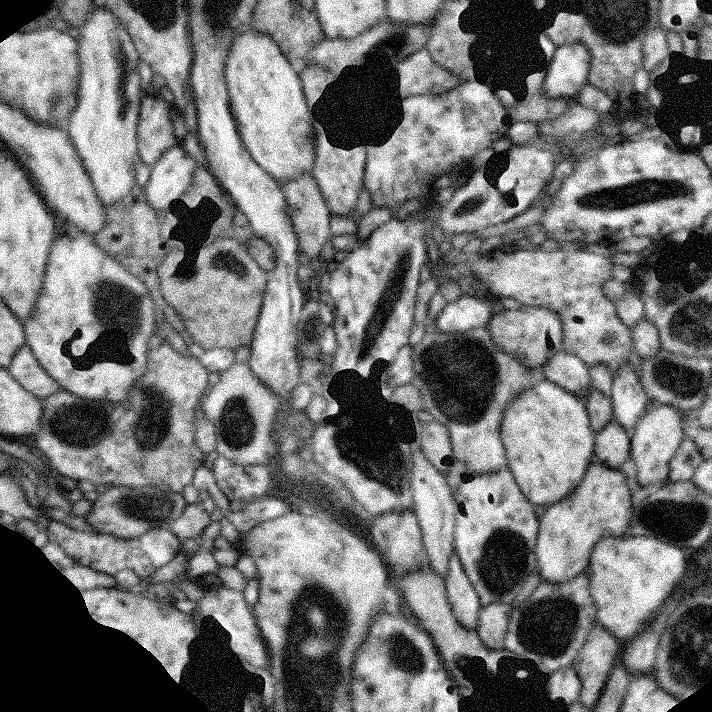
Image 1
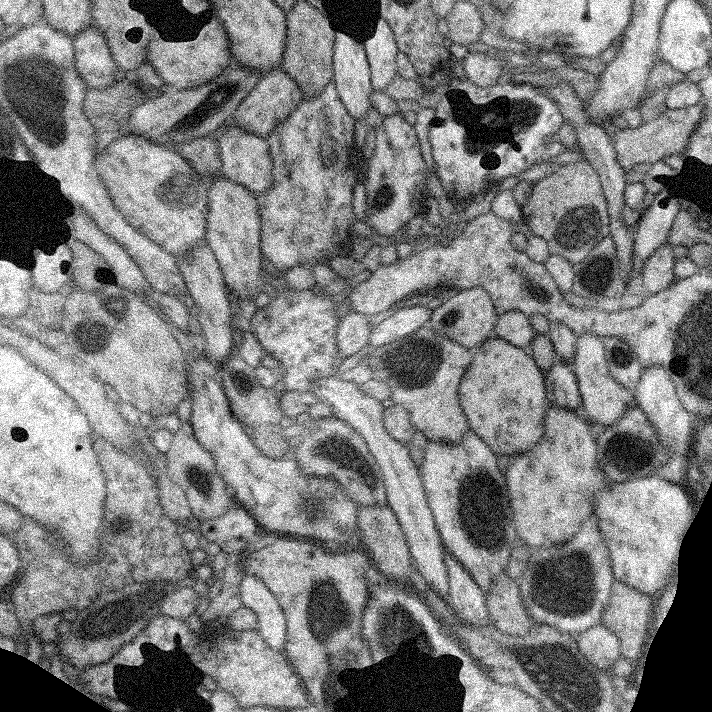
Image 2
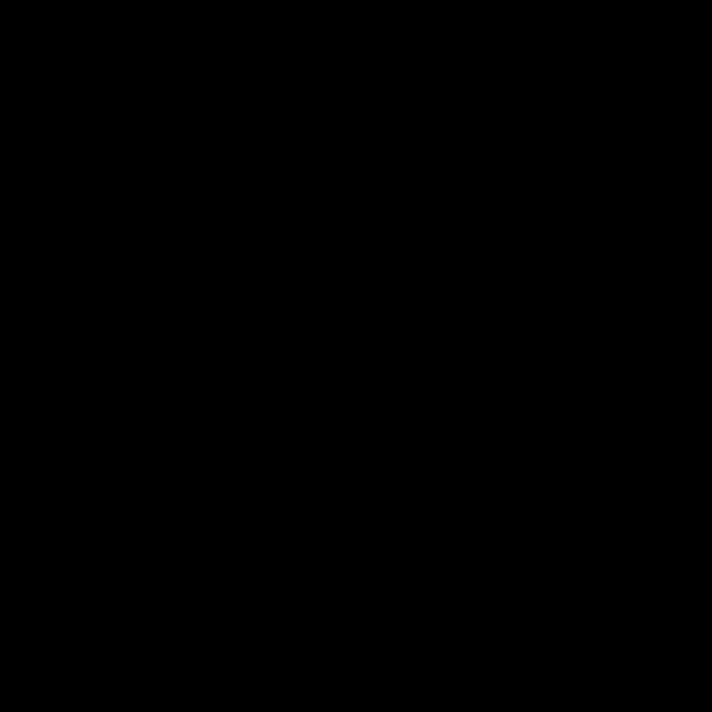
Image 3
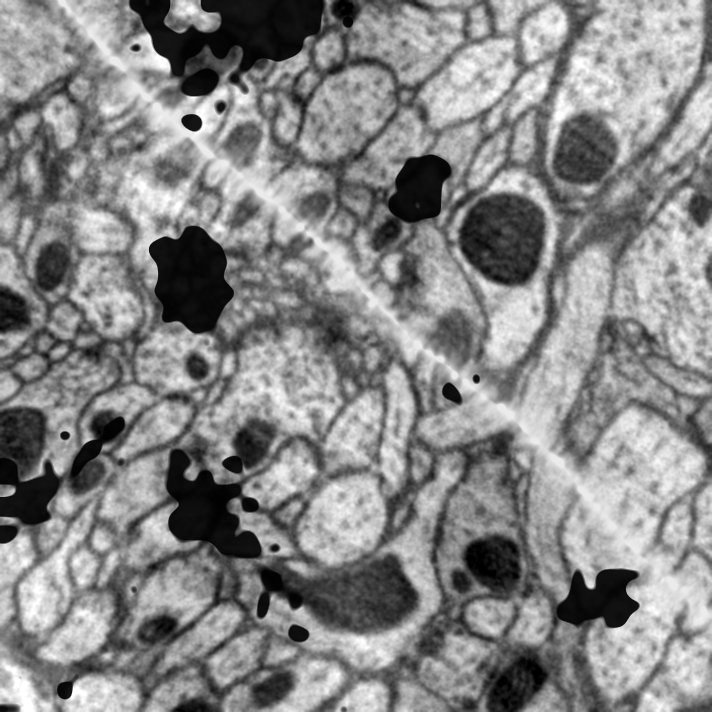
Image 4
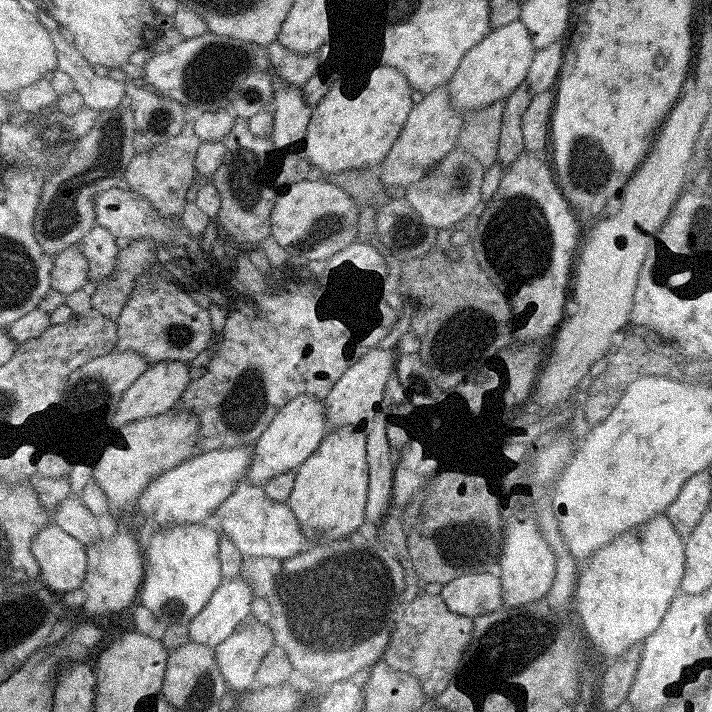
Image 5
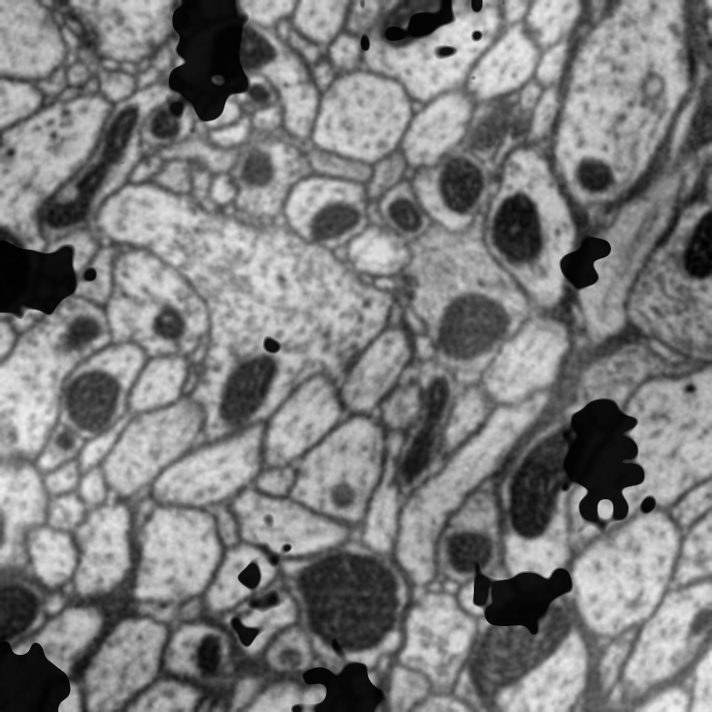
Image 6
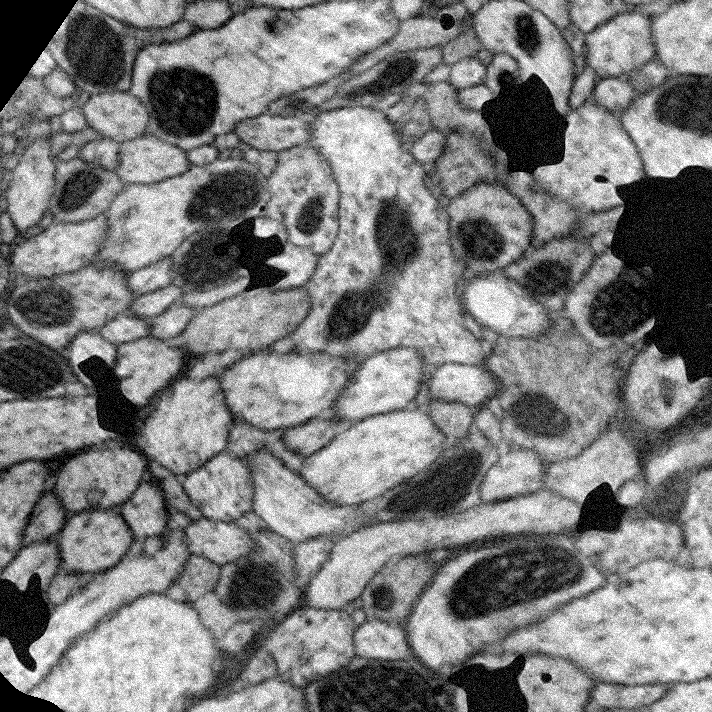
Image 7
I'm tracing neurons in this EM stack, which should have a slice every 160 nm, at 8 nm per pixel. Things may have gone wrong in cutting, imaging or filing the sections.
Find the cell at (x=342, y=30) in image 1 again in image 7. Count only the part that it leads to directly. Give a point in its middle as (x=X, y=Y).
(x=191, y=423)

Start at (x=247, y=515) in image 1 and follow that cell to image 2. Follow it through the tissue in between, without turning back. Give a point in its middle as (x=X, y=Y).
(x=256, y=597)

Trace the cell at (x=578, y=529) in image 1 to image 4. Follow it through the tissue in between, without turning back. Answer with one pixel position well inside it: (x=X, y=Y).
(x=413, y=42)

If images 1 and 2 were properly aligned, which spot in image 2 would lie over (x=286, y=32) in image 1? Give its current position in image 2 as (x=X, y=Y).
(x=123, y=100)

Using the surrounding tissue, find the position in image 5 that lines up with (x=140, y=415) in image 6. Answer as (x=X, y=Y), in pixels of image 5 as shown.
(x=147, y=407)

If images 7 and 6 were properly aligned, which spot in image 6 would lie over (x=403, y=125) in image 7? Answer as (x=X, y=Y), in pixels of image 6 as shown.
(x=198, y=177)

